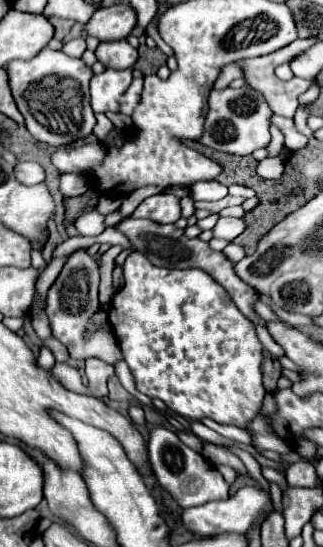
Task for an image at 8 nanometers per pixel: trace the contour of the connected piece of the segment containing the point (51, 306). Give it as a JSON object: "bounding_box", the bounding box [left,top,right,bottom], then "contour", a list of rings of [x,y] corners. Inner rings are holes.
{"bounding_box":[46,251,124,365],"contour":[[[86,251],[72,253],[68,263],[64,265],[64,269],[60,271],[58,279],[54,281],[54,285],[48,289],[46,313],[50,317],[50,325],[52,325],[54,337],[68,347],[72,359],[95,357],[114,365],[124,360],[124,357],[110,329],[100,329],[88,341],[84,341],[84,337],[82,337],[84,325],[88,323],[88,319],[92,317],[92,313],[100,305],[98,303],[98,285],[100,285],[100,269],[98,269],[96,259],[90,257]]]}

